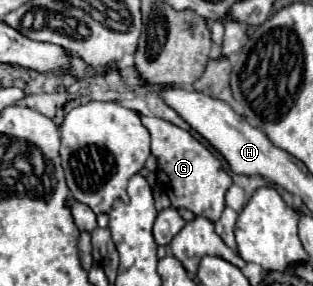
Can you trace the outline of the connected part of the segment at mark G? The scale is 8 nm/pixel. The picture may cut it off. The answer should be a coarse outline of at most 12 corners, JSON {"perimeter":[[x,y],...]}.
{"perimeter":[[141,115],[171,207],[215,223],[233,183],[189,131]]}

